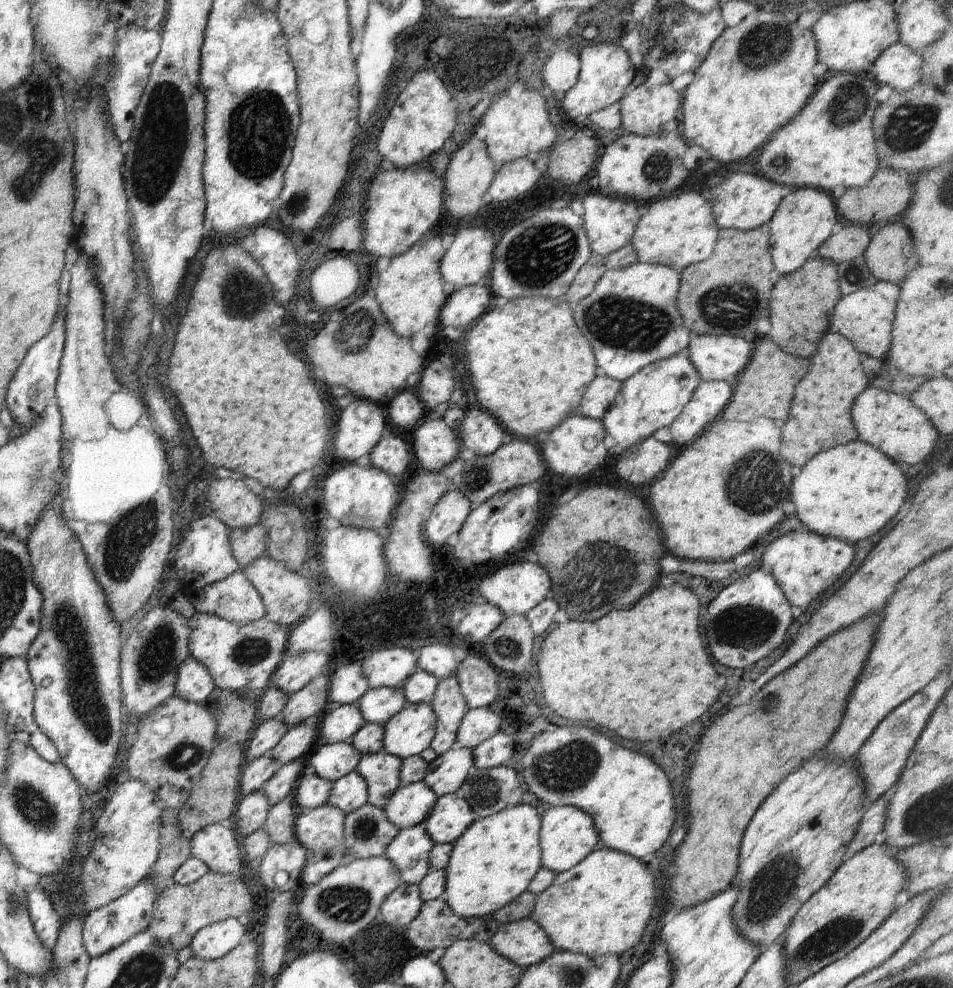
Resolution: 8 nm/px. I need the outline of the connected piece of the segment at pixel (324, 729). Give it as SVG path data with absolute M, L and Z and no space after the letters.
M356 703L344 704L324 716L324 720L319 726L319 733L330 743L348 743L352 736L366 724Z

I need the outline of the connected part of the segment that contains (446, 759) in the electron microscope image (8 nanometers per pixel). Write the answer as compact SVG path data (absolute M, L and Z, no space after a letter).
M463 747L451 749L428 763L428 772L423 782L426 782L438 797L456 793L470 776L470 768L474 766L472 750Z

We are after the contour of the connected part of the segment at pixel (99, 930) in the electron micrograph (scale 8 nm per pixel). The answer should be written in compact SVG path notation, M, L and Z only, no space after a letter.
M145 879L138 882L130 892L126 892L124 896L120 896L114 902L86 913L82 926L82 946L85 946L89 957L95 958L100 954L106 954L112 948L117 948L126 940L130 940L132 936L136 936L138 932L147 930L156 908L156 900L158 900L158 894L154 884L149 879Z

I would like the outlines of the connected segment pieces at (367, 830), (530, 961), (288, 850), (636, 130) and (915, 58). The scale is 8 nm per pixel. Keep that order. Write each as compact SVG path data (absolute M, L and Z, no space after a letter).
M366 804L363 808L346 815L345 826L344 846L346 846L346 851L352 859L384 857L386 848L401 831L388 820L388 816L386 816L386 812L382 808L370 804Z
M531 918L500 925L487 942L498 954L524 969L546 960L556 950L544 928Z
M296 839L290 844L271 844L258 871L262 884L275 893L294 889L300 883L306 852Z
M645 83L640 84L634 90L630 90L626 96L620 100L620 115L623 127L638 136L654 136L658 134L673 120L677 120L678 110L680 104L683 102L683 96L678 91L674 90L671 84L664 84L662 86L646 86Z
M898 42L880 54L867 75L879 86L887 85L895 91L906 91L922 80L922 66L920 53Z

